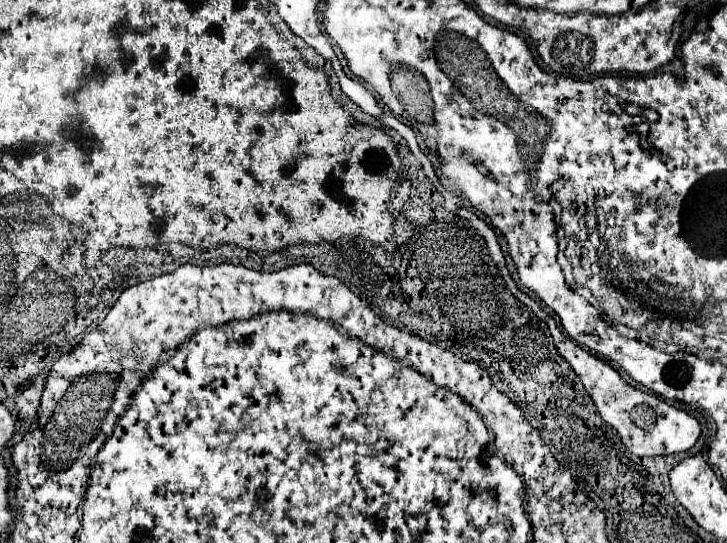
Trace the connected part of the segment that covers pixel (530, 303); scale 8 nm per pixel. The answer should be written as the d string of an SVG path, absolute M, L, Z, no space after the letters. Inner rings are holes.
M491 239L491 243L487 243L487 248L493 262L499 269L499 273L509 291L515 293L517 297L524 305L527 305L531 311L539 317L542 321L547 323L552 339L557 347L557 351L561 353L561 357L573 367L573 371L581 377L587 393L591 395L591 399L595 401L597 409L599 409L599 415L603 417L605 423L609 423L611 427L617 429L621 441L627 445L627 449L637 455L637 457L657 457L657 455L673 455L673 453L683 453L683 451L689 451L699 435L701 435L701 427L699 427L699 421L681 411L681 409L675 409L671 405L667 405L665 401L657 399L655 395L647 395L643 393L641 389L635 389L631 387L629 383L625 383L621 379L621 375L609 365L605 363L603 359L587 353L585 349L581 349L577 343L569 340L568 337L557 327L556 322L550 317L540 306L525 293L517 289L515 281L510 276L509 270L506 267L505 259L501 251L500 244L497 243L497 239ZM637 407L649 407L649 409L637 409Z

